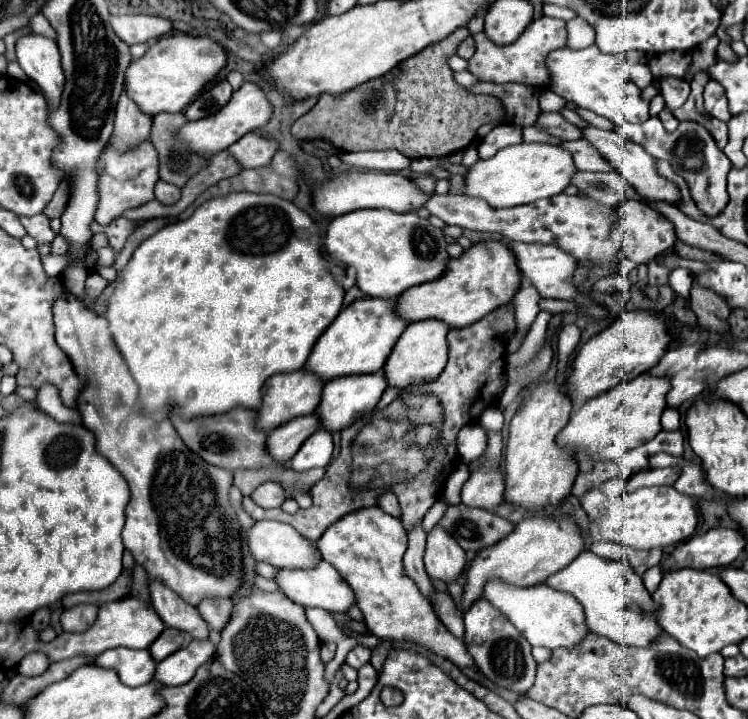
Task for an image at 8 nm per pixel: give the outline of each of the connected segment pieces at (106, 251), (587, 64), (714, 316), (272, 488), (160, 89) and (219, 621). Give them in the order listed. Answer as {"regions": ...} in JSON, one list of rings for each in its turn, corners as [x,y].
{"regions":[[[[107,245],[107,247],[103,247],[103,249],[97,249],[97,261],[95,261],[93,271],[97,271],[99,267],[105,267],[105,265],[111,265],[113,259],[115,259],[115,255],[117,255],[117,253],[113,251],[111,245]]],[[[597,45],[585,49],[561,47],[547,55],[549,67],[549,89],[561,95],[565,101],[573,101],[583,109],[589,109],[601,117],[611,119],[617,125],[641,123],[649,117],[649,101],[641,97],[641,89],[629,79],[625,67],[625,55],[601,53]]],[[[691,283],[691,309],[699,317],[699,325],[727,333],[727,317],[731,313],[729,305],[721,295],[713,295],[713,291],[705,291],[705,287],[697,287],[697,283]]],[[[267,481],[267,483],[261,483],[253,491],[251,499],[263,509],[273,509],[273,507],[281,507],[281,503],[285,501],[285,495],[283,495],[281,485],[277,485],[273,481]]],[[[171,33],[159,37],[141,59],[133,59],[125,71],[129,97],[147,115],[157,113],[179,113],[193,97],[213,81],[219,71],[227,65],[227,49],[223,49],[211,37],[195,37],[189,33]]],[[[203,599],[197,605],[201,617],[207,621],[207,625],[211,629],[221,631],[225,627],[225,623],[229,621],[231,609],[233,609],[233,601],[231,599]]]]}

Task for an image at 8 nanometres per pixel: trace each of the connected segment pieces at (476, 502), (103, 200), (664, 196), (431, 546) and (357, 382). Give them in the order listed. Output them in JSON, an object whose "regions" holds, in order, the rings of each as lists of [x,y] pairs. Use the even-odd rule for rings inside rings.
{"regions":[[[[475,471],[461,489],[461,503],[475,509],[493,511],[503,501],[501,471]]],[[[151,141],[139,143],[133,147],[133,151],[117,151],[111,143],[105,145],[105,151],[101,153],[101,159],[97,161],[97,175],[99,175],[99,201],[95,211],[95,221],[101,225],[109,225],[117,215],[121,215],[125,209],[139,207],[153,199],[153,187],[159,181],[159,161],[157,151]]],[[[583,127],[581,133],[583,133],[583,139],[587,139],[601,153],[601,157],[607,159],[623,175],[623,179],[631,187],[635,187],[637,191],[641,191],[643,195],[647,195],[651,199],[661,199],[661,201],[667,201],[667,203],[675,205],[675,201],[679,199],[677,187],[673,183],[669,183],[667,179],[661,179],[657,175],[657,167],[653,163],[653,157],[645,149],[641,149],[637,143],[633,143],[629,139],[623,139],[615,131],[603,131],[603,129],[597,129],[597,127]]],[[[439,525],[427,535],[425,549],[425,569],[431,579],[439,579],[443,583],[457,581],[467,567],[467,557],[461,547],[449,537]]],[[[379,371],[377,375],[357,375],[357,379],[333,379],[333,383],[325,383],[321,403],[317,407],[323,427],[327,431],[341,431],[349,427],[359,417],[363,417],[365,413],[377,407],[377,401],[381,399],[385,389],[387,389],[387,379],[383,371]]]]}

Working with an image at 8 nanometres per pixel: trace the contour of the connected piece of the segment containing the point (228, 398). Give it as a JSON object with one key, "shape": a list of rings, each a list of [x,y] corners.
{"shape":[[[245,191],[229,193],[227,197],[205,201],[195,209],[195,213],[189,219],[165,225],[161,231],[145,239],[135,249],[133,257],[123,267],[121,281],[117,283],[113,295],[109,297],[107,309],[103,313],[103,317],[109,321],[111,337],[121,357],[129,365],[129,371],[135,383],[139,385],[137,409],[145,417],[151,417],[153,421],[171,419],[171,415],[183,415],[183,419],[195,419],[201,415],[219,415],[219,413],[231,411],[233,407],[257,409],[261,405],[263,383],[275,373],[289,373],[289,371],[301,369],[315,341],[329,327],[329,323],[333,323],[333,319],[339,315],[343,305],[343,295],[345,295],[345,289],[343,289],[345,275],[341,275],[341,271],[345,271],[345,267],[321,255],[319,229],[313,223],[313,219],[305,211],[295,207],[291,201],[279,199],[275,195],[257,195],[257,193],[245,193]]]}

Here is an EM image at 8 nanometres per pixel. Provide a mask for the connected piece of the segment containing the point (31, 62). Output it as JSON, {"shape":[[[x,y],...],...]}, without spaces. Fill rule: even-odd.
{"shape":[[[27,33],[17,39],[17,61],[27,77],[43,89],[49,107],[55,107],[61,101],[61,91],[65,87],[57,43],[53,39]]]}

